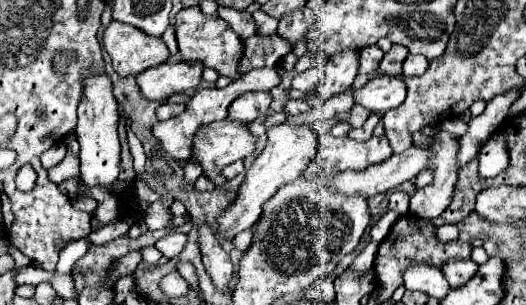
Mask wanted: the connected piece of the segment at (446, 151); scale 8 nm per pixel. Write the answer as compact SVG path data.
M437 131L433 135L437 139L437 143L433 145L433 149L421 149L421 147L409 147L407 151L399 153L399 155L391 155L387 161L371 165L363 171L345 171L345 173L337 173L333 177L329 177L327 181L327 191L333 193L345 193L345 195L361 195L365 199L371 199L379 193L387 193L391 187L397 187L405 181L409 181L411 177L415 177L417 173L421 173L423 169L433 169L435 171L435 179L431 185L427 185L416 192L409 203L409 213L419 218L433 219L439 217L447 205L451 203L451 195L453 195L453 187L457 183L457 167L455 167L455 151L457 151L457 141L459 137L449 135L449 133L441 133Z

